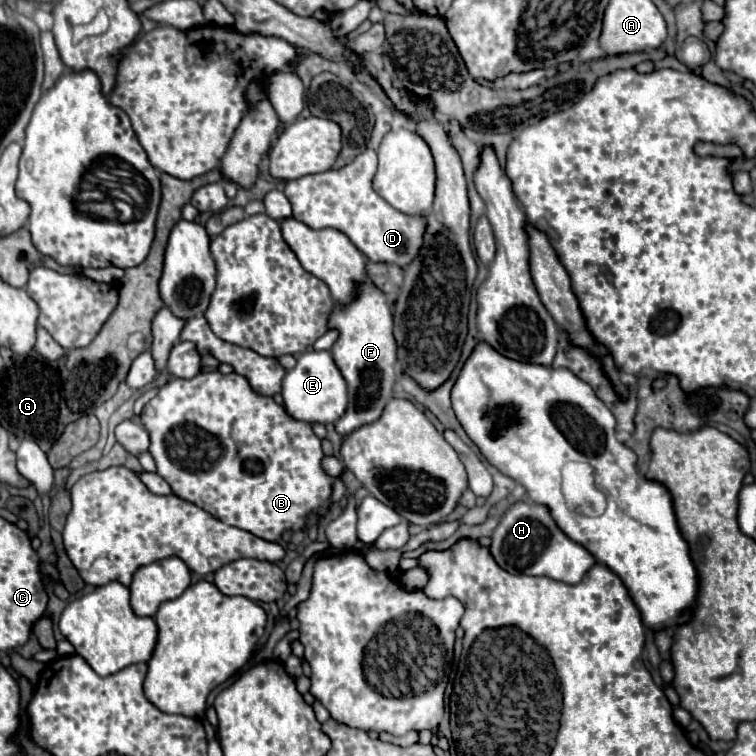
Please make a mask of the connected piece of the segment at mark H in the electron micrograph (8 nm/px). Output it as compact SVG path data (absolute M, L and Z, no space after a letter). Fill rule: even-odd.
M517 501L513 503L507 513L503 515L501 523L497 525L499 531L493 531L491 555L495 561L507 569L509 573L525 573L525 575L545 575L555 581L563 583L579 583L589 567L595 565L595 557L579 543L571 541L551 519L549 509L537 503ZM537 545L543 545L541 553L537 555Z

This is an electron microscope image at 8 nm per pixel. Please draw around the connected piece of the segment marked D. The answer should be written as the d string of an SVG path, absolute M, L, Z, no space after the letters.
M365 149L341 169L329 169L287 181L285 195L293 205L293 217L307 227L333 227L345 233L351 243L371 261L397 263L399 267L405 267L413 261L413 255L417 255L417 247L421 247L421 231L425 231L425 219L405 215L385 203L371 187L375 171L377 153L373 149Z

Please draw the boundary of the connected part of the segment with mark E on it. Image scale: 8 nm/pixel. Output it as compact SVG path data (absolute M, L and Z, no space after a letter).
M329 351L301 353L297 365L291 371L287 371L283 379L281 395L287 413L299 421L307 421L309 425L335 423L339 417L343 417L347 409L347 385Z

